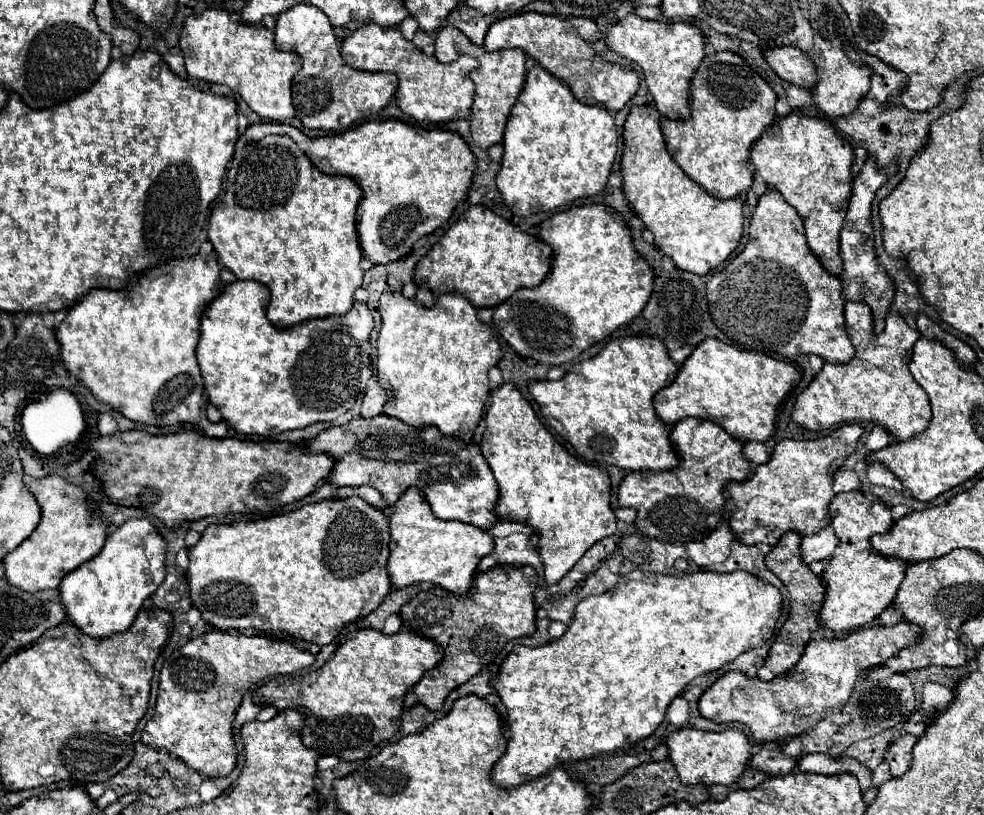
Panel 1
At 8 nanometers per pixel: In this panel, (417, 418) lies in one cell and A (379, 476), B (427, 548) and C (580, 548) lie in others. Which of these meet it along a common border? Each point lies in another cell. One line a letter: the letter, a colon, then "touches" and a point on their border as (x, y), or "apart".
A: touches (426, 428)
B: apart
C: touches (487, 403)

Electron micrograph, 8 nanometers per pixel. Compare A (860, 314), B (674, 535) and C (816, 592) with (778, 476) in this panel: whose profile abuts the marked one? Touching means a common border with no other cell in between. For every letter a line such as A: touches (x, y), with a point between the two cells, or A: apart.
A: touches (846, 423)
B: touches (736, 480)
C: touches (799, 545)

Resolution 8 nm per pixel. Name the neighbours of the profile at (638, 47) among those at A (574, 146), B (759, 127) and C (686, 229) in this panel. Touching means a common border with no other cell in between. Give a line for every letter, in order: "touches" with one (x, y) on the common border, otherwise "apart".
A: apart
B: touches (688, 96)
C: touches (658, 111)

